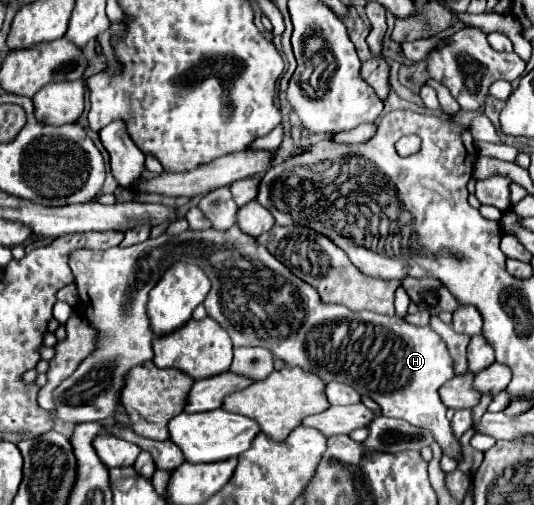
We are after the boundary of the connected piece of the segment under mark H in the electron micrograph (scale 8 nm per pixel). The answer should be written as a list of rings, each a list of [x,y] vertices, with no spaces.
[[[234,226],[234,228],[226,230],[226,232],[220,232],[220,230],[210,228],[210,230],[200,230],[200,232],[196,232],[196,230],[186,230],[186,232],[178,234],[178,236],[162,234],[162,236],[158,236],[158,238],[148,238],[146,242],[136,244],[136,246],[130,246],[130,248],[114,246],[114,248],[108,248],[108,250],[76,250],[76,252],[72,254],[72,258],[70,258],[70,268],[72,268],[72,272],[74,272],[74,276],[76,276],[76,284],[78,284],[78,290],[80,290],[80,300],[82,300],[82,304],[84,304],[84,314],[86,314],[86,320],[98,330],[98,338],[96,338],[96,348],[94,348],[94,352],[92,352],[88,358],[84,358],[84,360],[80,362],[80,366],[74,370],[74,374],[72,374],[70,378],[66,378],[66,380],[56,388],[56,392],[54,392],[54,402],[56,402],[54,418],[56,418],[56,420],[64,420],[64,422],[78,424],[78,422],[86,422],[86,420],[106,420],[106,418],[114,418],[114,422],[124,424],[124,426],[130,428],[130,416],[128,416],[128,412],[124,410],[124,406],[122,406],[122,402],[120,402],[120,392],[122,392],[122,388],[124,388],[124,384],[126,384],[126,376],[128,376],[128,372],[130,372],[134,366],[144,364],[146,360],[152,358],[152,340],[154,340],[154,334],[150,332],[152,328],[150,328],[150,324],[148,324],[148,314],[146,314],[148,294],[150,294],[150,290],[156,286],[156,282],[160,280],[160,276],[170,268],[170,264],[174,264],[174,260],[176,260],[176,262],[194,262],[194,264],[198,264],[198,266],[206,272],[206,276],[208,276],[210,282],[212,282],[212,290],[210,290],[208,298],[204,300],[204,306],[206,306],[206,310],[208,310],[208,316],[214,318],[214,320],[228,332],[228,336],[232,338],[232,344],[234,344],[234,346],[262,346],[262,348],[268,348],[276,358],[284,360],[288,366],[300,366],[302,370],[308,370],[308,372],[318,374],[326,384],[328,384],[330,380],[338,380],[338,382],[346,382],[346,384],[350,384],[360,396],[370,396],[370,398],[380,406],[380,410],[382,410],[384,416],[390,416],[390,418],[402,418],[402,420],[408,420],[408,422],[414,424],[414,426],[428,428],[428,430],[434,434],[434,440],[442,446],[444,454],[448,454],[448,456],[452,456],[456,462],[460,462],[460,444],[458,444],[458,440],[452,436],[450,420],[446,418],[448,408],[442,404],[440,394],[438,394],[440,386],[442,386],[444,382],[448,382],[448,380],[454,376],[454,360],[452,360],[452,356],[450,356],[450,352],[448,352],[448,348],[446,348],[446,342],[444,342],[432,328],[418,328],[418,326],[412,326],[412,324],[408,324],[406,320],[402,320],[402,318],[398,318],[398,316],[382,316],[382,314],[374,314],[374,312],[352,312],[352,310],[348,310],[346,306],[324,304],[324,302],[318,298],[316,290],[314,290],[310,284],[306,284],[306,282],[302,282],[300,278],[296,278],[296,276],[294,276],[284,264],[280,264],[280,262],[278,262],[278,260],[276,260],[276,258],[274,258],[262,244],[258,244],[256,238],[244,234],[238,226]]]

